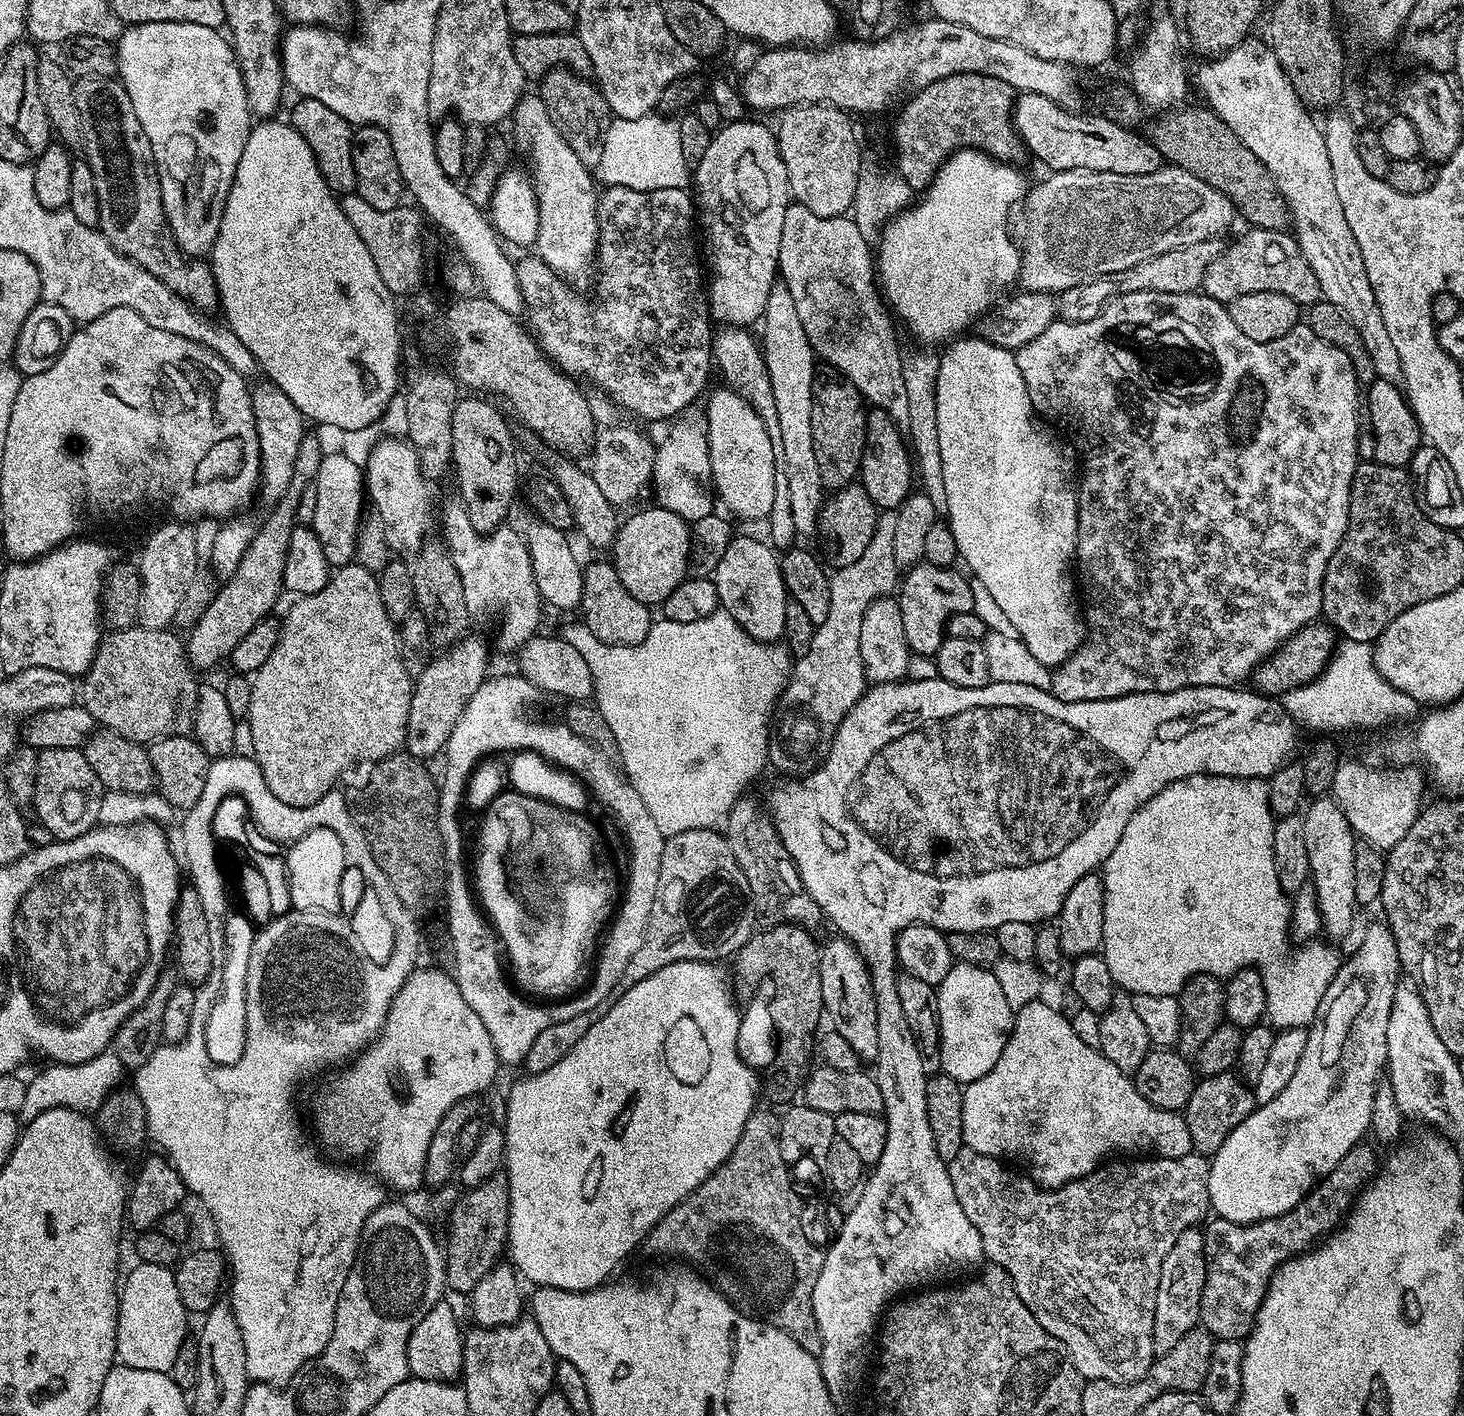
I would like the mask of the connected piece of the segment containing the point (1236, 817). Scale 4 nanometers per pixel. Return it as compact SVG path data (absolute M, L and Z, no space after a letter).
M1188 776L1184 780L1174 782L1163 788L1154 798L1147 800L1126 822L1126 830L1122 830L1122 838L1118 838L1118 846L1110 854L1110 858L1102 865L1104 883L1104 935L1102 955L1106 966L1110 966L1112 981L1117 989L1128 994L1166 994L1176 996L1182 990L1184 983L1192 976L1210 974L1227 978L1243 968L1257 967L1262 974L1262 982L1268 1011L1266 1020L1273 1029L1308 1028L1317 1019L1324 1003L1324 995L1328 992L1330 982L1338 974L1342 963L1331 943L1305 943L1297 947L1293 954L1288 949L1290 945L1289 924L1291 922L1292 906L1289 893L1282 890L1278 882L1278 874L1274 870L1274 817L1268 805L1268 786L1264 780L1239 780L1229 776Z

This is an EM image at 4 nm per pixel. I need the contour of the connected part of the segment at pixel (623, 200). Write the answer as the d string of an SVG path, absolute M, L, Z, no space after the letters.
M608 186L599 193L596 202L596 222L598 224L599 235L596 238L595 263L600 268L600 297L593 304L587 304L580 296L575 296L573 289L565 281L560 279L560 275L546 262L540 260L539 256L529 254L524 261L516 264L516 278L520 287L520 298L522 301L523 315L528 315L526 328L539 345L541 353L559 371L569 377L577 378L581 376L584 380L589 380L603 395L612 400L616 406L625 413L633 412L636 416L641 416L644 420L664 420L675 418L683 411L688 404L697 403L700 391L708 382L708 371L714 368L712 348L710 345L710 308L706 303L706 288L700 285L700 264L696 261L696 240L692 237L692 224L694 228L694 200L685 189L663 188L662 190L630 190L626 186Z

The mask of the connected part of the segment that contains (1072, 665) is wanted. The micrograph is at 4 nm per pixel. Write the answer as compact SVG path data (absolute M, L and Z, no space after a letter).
M1194 291L1194 292L1183 292L1183 293L1182 293L1182 294L1166 294L1166 293L1165 293L1165 292L1135 292L1135 293L1134 293L1134 294L1126 294L1126 295L1125 295L1125 296L1117 296L1117 297L1116 297L1116 299L1115 299L1115 300L1112 300L1112 301L1111 301L1111 302L1109 302L1109 303L1108 303L1108 305L1106 305L1106 306L1105 306L1105 308L1103 308L1103 310L1101 310L1101 311L1100 311L1100 313L1098 313L1098 314L1097 314L1097 316L1095 316L1095 317L1094 317L1094 318L1090 318L1090 322L1070 322L1070 321L1069 321L1069 320L1061 320L1061 319L1059 319L1059 318L1057 318L1057 320L1056 320L1056 321L1054 321L1054 322L1053 322L1053 324L1051 324L1051 325L1050 325L1050 326L1046 326L1046 330L1042 330L1042 334L1038 334L1038 338L1034 338L1034 339L1033 339L1033 340L1031 340L1031 341L1030 341L1030 342L1026 342L1026 346L1022 346L1022 347L1021 347L1021 348L1018 348L1018 349L1015 349L1015 353L1016 353L1016 361L1017 361L1017 362L1018 362L1018 370L1022 370L1022 382L1026 382L1026 390L1027 390L1027 391L1028 391L1028 393L1029 393L1029 394L1030 394L1030 402L1031 402L1031 403L1032 403L1032 409L1034 409L1034 411L1036 411L1036 414L1037 414L1037 416L1039 416L1039 417L1041 417L1041 418L1043 418L1043 419L1044 419L1044 420L1045 420L1045 421L1047 421L1047 423L1048 423L1048 424L1049 424L1049 425L1051 425L1051 427L1052 427L1052 428L1053 428L1053 429L1055 429L1055 431L1056 431L1056 432L1057 432L1057 433L1060 433L1060 432L1065 432L1065 434L1066 434L1066 435L1068 435L1068 436L1072 436L1072 444L1073 444L1073 445L1072 445L1072 444L1071 444L1071 447L1072 447L1072 448L1073 448L1073 449L1075 449L1075 448L1074 448L1074 447L1076 447L1076 448L1077 448L1077 450L1078 450L1078 451L1080 451L1080 456L1081 456L1081 458L1082 458L1082 459L1084 459L1084 476L1083 476L1083 472L1082 472L1082 475L1081 475L1081 476L1080 476L1080 477L1079 477L1079 480L1078 480L1078 536L1077 536L1077 538L1076 538L1076 559L1075 559L1075 561L1074 561L1074 572L1075 572L1075 575L1076 575L1076 576L1077 576L1077 577L1078 577L1078 592L1079 592L1079 595L1080 595L1080 596L1081 596L1081 597L1082 597L1082 615L1083 615L1083 617L1084 617L1084 619L1085 619L1085 621L1086 621L1086 639L1085 639L1085 641L1084 641L1084 643L1083 643L1083 644L1081 644L1081 645L1080 645L1080 648L1079 648L1079 649L1078 649L1078 651L1077 651L1077 652L1075 652L1075 654L1074 654L1074 655L1072 655L1072 656L1071 656L1071 658L1070 658L1070 659L1068 659L1068 660L1067 660L1067 661L1066 661L1066 663L1065 663L1065 664L1062 664L1062 665L1060 665L1060 667L1059 667L1059 668L1057 668L1057 669L1055 669L1055 671L1053 671L1053 672L1052 672L1052 686L1051 686L1051 689L1050 689L1050 691L1051 691L1051 693L1052 693L1052 695L1054 695L1054 696L1056 696L1056 697L1058 697L1058 698L1059 698L1059 700L1061 700L1061 701L1062 701L1062 702L1082 702L1082 701L1083 701L1083 700L1105 700L1105 699L1106 699L1106 698L1118 698L1118 697L1119 697L1119 696L1129 696L1129 695L1130 695L1130 694L1134 694L1134 693L1135 693L1135 692L1173 692L1173 691L1174 691L1174 690L1182 690L1182 689L1183 689L1183 688L1193 688L1193 687L1194 687L1194 686L1226 686L1226 687L1227 687L1227 688L1234 688L1234 687L1237 687L1237 686L1240 686L1240 685L1243 685L1243 684L1244 684L1244 683L1245 683L1245 682L1244 682L1244 681L1243 681L1243 680L1244 680L1244 679L1246 679L1246 678L1247 678L1247 680L1248 680L1248 679L1249 679L1249 677L1251 677L1251 676L1252 676L1252 675L1253 675L1253 673L1254 673L1254 672L1255 672L1255 671L1256 671L1256 669L1257 669L1257 668L1259 668L1259 666L1260 666L1260 665L1261 665L1261 664L1263 664L1263 663L1265 663L1265 661L1267 661L1267 660L1268 660L1268 658L1269 658L1269 657L1270 657L1270 656L1271 656L1271 655L1272 655L1272 653L1273 653L1273 652L1274 652L1274 651L1276 651L1276 649L1277 649L1277 648L1278 648L1278 647L1280 647L1280 645L1282 645L1282 644L1284 644L1284 643L1285 643L1285 642L1287 642L1287 640L1288 640L1288 639L1289 639L1289 638L1290 638L1290 637L1291 637L1291 636L1292 636L1292 635L1294 635L1294 634L1295 634L1295 633L1296 633L1296 632L1298 632L1298 631L1301 631L1301 630L1303 630L1303 628L1304 628L1304 627L1306 627L1306 626L1307 626L1307 625L1308 625L1308 624L1310 624L1310 623L1313 623L1313 622L1316 622L1316 621L1319 621L1319 620L1320 620L1320 619L1321 619L1321 616L1322 616L1322 613L1323 613L1323 611L1324 611L1324 607L1323 607L1323 606L1322 606L1322 582L1323 582L1323 581L1324 581L1324 575L1325 575L1325 574L1326 574L1326 566L1327 566L1327 565L1328 565L1328 563L1329 563L1329 562L1330 562L1330 558L1331 558L1331 557L1332 557L1332 555L1333 555L1333 554L1334 554L1334 550L1338 550L1338 546L1339 546L1339 545L1340 545L1340 543L1341 543L1341 542L1342 542L1342 538L1343 538L1343 537L1344 537L1344 532L1345 532L1345 530L1346 530L1346 529L1347 529L1347 528L1348 528L1348 503L1349 503L1349 502L1350 502L1350 490L1351 490L1351 489L1352 489L1352 479L1353 479L1353 478L1354 478L1354 470L1355 470L1355 469L1356 469L1356 465L1357 465L1357 463L1358 463L1358 461L1357 461L1357 458L1356 458L1356 451L1357 451L1357 450L1358 450L1358 430L1359 430L1359 429L1360 429L1360 427L1362 427L1362 388L1361 388L1361 385L1360 385L1360 384L1359 384L1359 383L1358 383L1358 381L1357 381L1357 379L1356 379L1356 371L1355 371L1355 370L1354 370L1354 366L1353 366L1353 365L1352 365L1352 363L1351 363L1351 362L1350 362L1350 358L1349 358L1349 357L1348 357L1348 356L1347 356L1347 355L1346 355L1346 353L1344 353L1344 352L1343 352L1343 351L1342 351L1342 350L1338 350L1338 346L1330 346L1330 342L1322 342L1322 338L1318 338L1318 334L1314 334L1314 330L1310 330L1310 329L1309 329L1309 328L1308 328L1308 325L1307 325L1307 323L1304 323L1304 322L1301 322L1301 323L1299 323L1299 324L1297 324L1297 325L1296 325L1296 328L1295 328L1295 329L1294 329L1294 330L1290 330L1290 334L1282 334L1282 338L1274 338L1274 342L1254 342L1254 338L1246 338L1246 334L1242 334L1242 330L1238 330L1238 326L1234 326L1234 322L1233 322L1233 320L1231 320L1231 318L1230 318L1230 314L1229 314L1229 313L1228 313L1228 310L1227 310L1227 307L1225 307L1225 305L1224 305L1224 304L1223 304L1223 303L1221 303L1221 301L1218 301L1218 300L1215 300L1215 299L1214 299L1214 298L1210 298L1210 297L1209 297L1209 296L1206 296L1206 295L1203 295L1203 294L1201 294L1201 293L1200 293L1200 292L1199 292L1199 291Z

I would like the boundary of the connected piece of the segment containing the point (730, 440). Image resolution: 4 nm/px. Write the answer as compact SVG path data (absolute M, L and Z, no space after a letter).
M721 386L706 400L709 420L709 450L712 454L712 481L715 495L736 516L763 521L774 499L774 457L763 422L739 393Z

